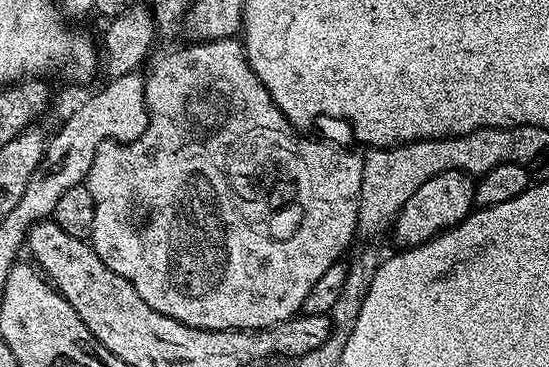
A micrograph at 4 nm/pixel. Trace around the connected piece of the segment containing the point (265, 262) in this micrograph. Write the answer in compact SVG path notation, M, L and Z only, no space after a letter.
M236 38L193 41L190 44L190 47L177 47L174 51L167 52L150 71L147 71L145 100L149 106L149 124L143 133L143 137L139 137L133 143L110 141L99 145L99 153L95 153L95 161L91 161L91 169L87 180L89 192L95 201L95 225L93 226L91 242L95 253L99 253L103 265L107 265L107 269L119 273L119 277L126 279L135 289L135 293L139 293L139 297L143 297L143 301L147 301L147 305L151 305L151 309L155 309L183 325L191 325L195 329L258 331L264 327L270 327L276 323L292 319L294 315L298 314L305 306L307 293L311 293L311 285L315 285L315 281L319 281L319 277L323 277L323 273L327 273L327 269L331 269L331 265L339 262L342 258L341 254L348 249L349 242L354 242L357 234L357 202L359 201L361 182L363 181L363 158L353 151L344 151L341 147L332 147L331 144L324 143L321 139L304 139L301 136L304 134L298 133L293 124L289 123L287 117L277 108L275 101L271 101L271 93L267 93L263 81L259 81L259 77L255 77L255 73L245 56L244 46Z

